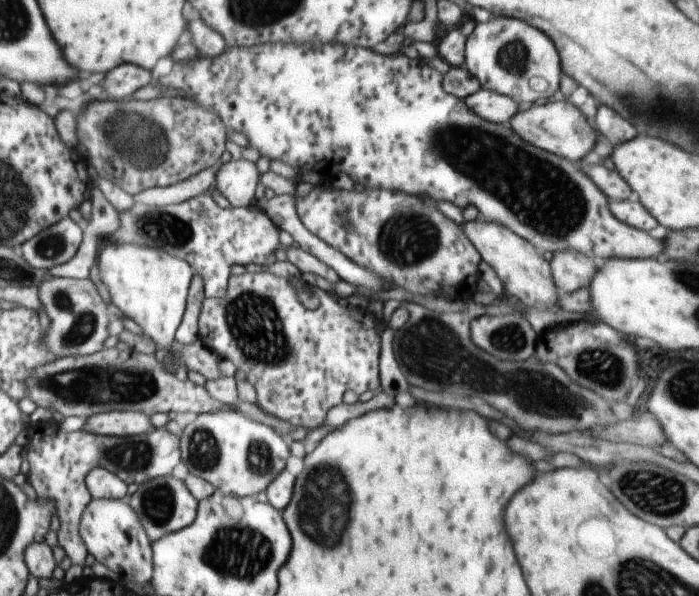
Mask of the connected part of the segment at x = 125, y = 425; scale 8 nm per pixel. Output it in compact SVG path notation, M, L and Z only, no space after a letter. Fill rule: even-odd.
M110 410L89 416L78 431L81 430L97 436L133 436L149 434L154 428L151 416L143 412Z

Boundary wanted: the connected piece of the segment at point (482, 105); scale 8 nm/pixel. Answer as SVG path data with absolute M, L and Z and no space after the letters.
M480 88L463 100L467 108L485 122L509 126L511 118L519 112L519 102L491 90Z

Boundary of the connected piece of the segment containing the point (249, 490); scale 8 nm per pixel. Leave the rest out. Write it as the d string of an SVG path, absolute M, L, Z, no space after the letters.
M233 411L200 414L179 437L182 460L189 472L207 480L216 490L237 498L253 497L253 494L265 491L269 482L283 471L289 456L289 450L277 432Z

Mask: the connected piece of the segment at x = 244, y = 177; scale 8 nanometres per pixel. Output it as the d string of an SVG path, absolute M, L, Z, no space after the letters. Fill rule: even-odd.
M230 160L217 169L214 189L233 207L247 207L253 202L259 182L255 162Z

